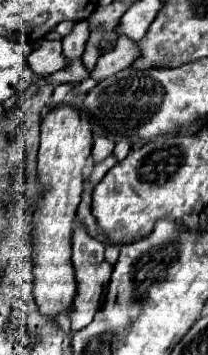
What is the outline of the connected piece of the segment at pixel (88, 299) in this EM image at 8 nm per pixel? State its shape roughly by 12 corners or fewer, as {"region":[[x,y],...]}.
{"region":[[82,227],[72,235],[76,297],[68,309],[80,331],[102,307],[112,273],[104,245]]}

